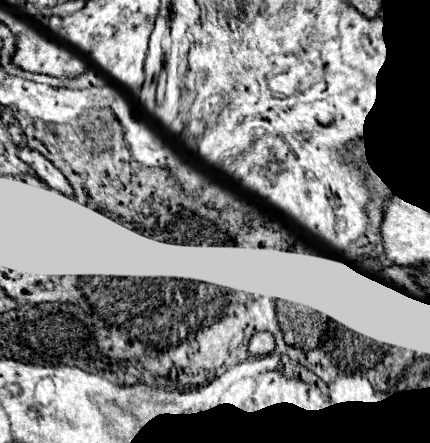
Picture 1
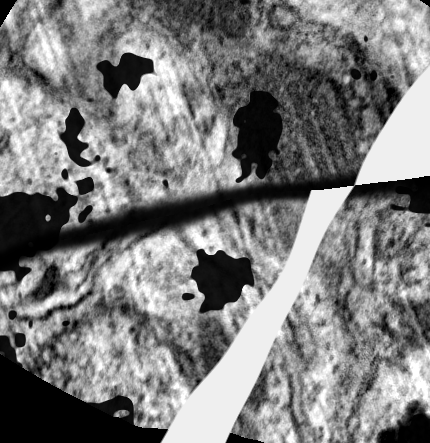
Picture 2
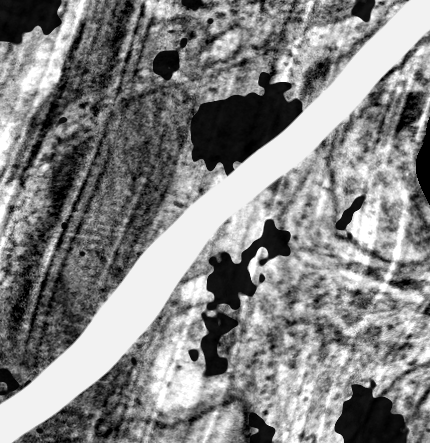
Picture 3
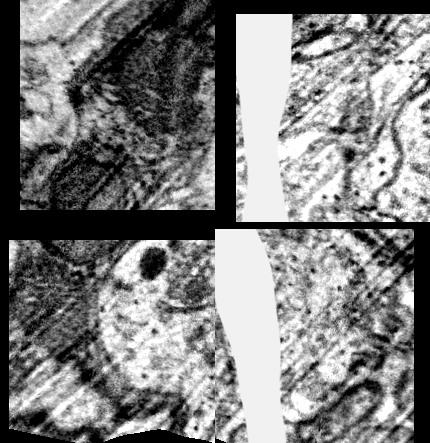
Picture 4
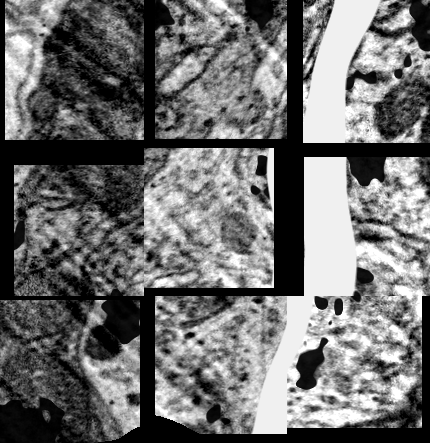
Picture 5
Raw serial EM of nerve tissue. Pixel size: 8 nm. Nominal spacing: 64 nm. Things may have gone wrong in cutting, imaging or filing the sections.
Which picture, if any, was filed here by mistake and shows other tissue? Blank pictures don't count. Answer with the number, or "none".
none

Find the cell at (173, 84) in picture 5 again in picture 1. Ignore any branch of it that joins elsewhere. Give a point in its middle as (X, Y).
(52, 175)

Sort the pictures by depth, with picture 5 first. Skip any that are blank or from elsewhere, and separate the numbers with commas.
5, 4, 1, 2, 3

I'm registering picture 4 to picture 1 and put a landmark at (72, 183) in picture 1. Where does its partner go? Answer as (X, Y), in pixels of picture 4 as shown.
(322, 58)

